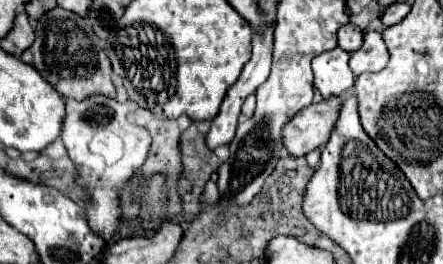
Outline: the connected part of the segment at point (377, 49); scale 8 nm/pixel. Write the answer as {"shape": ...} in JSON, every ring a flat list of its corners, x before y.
{"shape":[[365,31,363,47,351,53,349,67,355,75,361,75,365,71,381,71,389,63,389,51,383,43,381,33,377,31]]}

